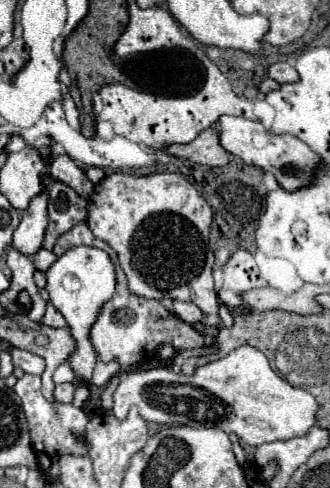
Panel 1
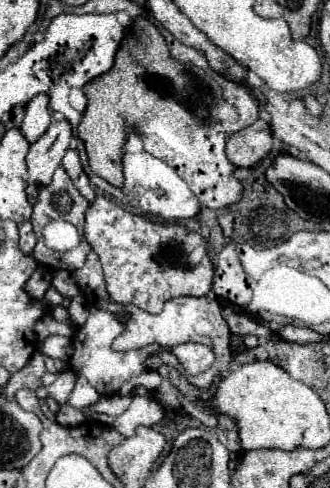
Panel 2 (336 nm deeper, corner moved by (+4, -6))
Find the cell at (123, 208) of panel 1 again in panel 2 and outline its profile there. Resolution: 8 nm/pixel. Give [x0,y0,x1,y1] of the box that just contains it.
[84,194,212,314]

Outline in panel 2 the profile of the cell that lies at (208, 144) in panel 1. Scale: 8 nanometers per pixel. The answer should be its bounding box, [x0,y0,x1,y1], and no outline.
[226,122,272,168]

